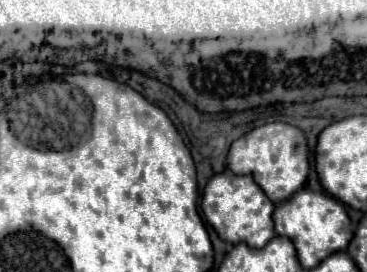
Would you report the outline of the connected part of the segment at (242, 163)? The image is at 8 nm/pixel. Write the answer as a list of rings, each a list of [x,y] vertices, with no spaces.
[[[279,121],[261,125],[237,139],[227,159],[235,175],[251,175],[275,205],[293,197],[309,179],[309,145],[305,133],[299,127]]]

